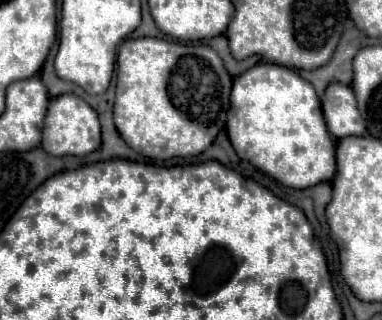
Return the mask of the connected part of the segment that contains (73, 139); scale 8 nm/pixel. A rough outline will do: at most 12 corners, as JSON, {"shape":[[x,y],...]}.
{"shape":[[75,94],[51,100],[41,148],[85,156],[101,146],[97,112]]}

